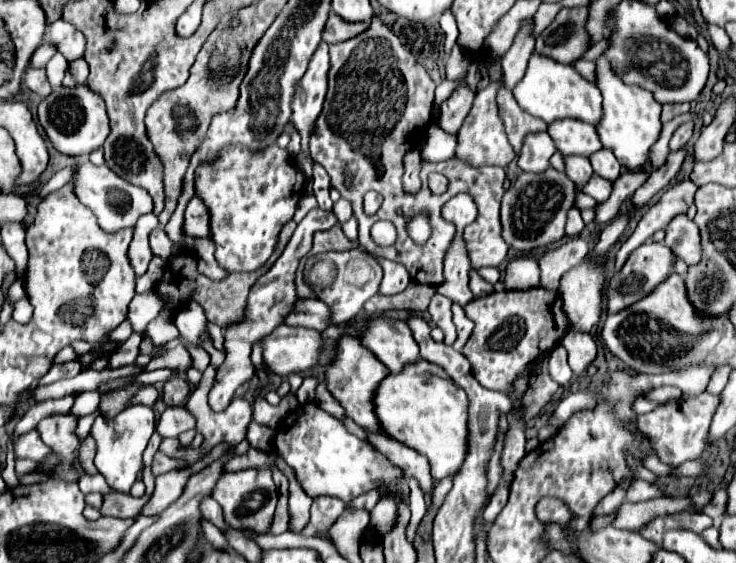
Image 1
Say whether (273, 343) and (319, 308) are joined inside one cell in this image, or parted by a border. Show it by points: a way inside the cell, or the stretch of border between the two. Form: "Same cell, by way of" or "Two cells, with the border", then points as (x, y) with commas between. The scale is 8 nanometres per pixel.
Two cells, with the border (283, 323), (288, 326), (301, 326), (304, 328), (318, 330), (318, 332), (321, 333)

